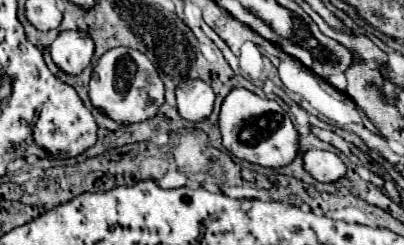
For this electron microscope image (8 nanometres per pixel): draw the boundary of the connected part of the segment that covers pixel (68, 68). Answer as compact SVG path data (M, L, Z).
M66 30L66 32L60 32L58 38L52 42L50 54L52 54L54 64L62 72L78 76L92 62L94 42L84 32Z

